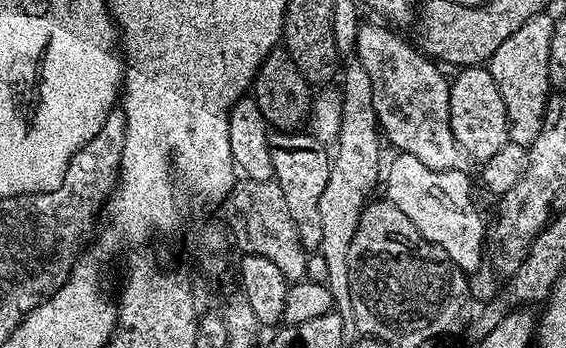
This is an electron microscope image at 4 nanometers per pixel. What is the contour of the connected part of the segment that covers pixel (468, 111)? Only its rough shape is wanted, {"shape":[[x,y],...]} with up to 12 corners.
{"shape":[[491,69],[451,79],[450,128],[482,164],[510,141]]}

